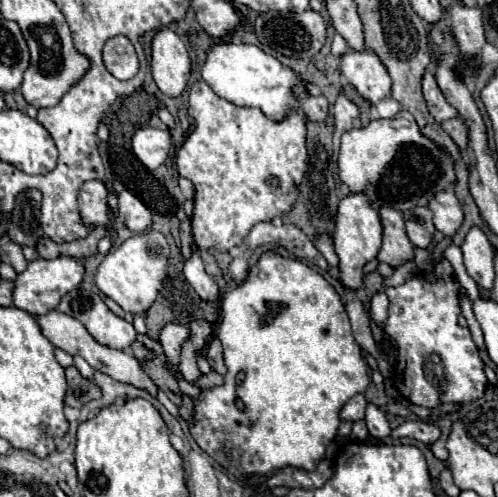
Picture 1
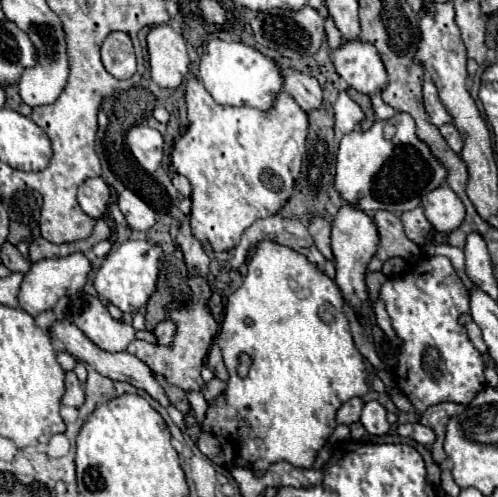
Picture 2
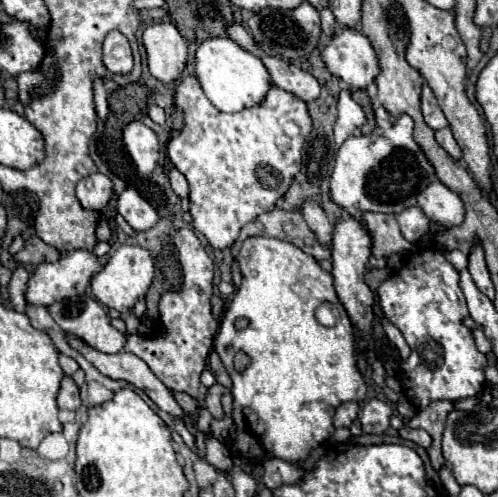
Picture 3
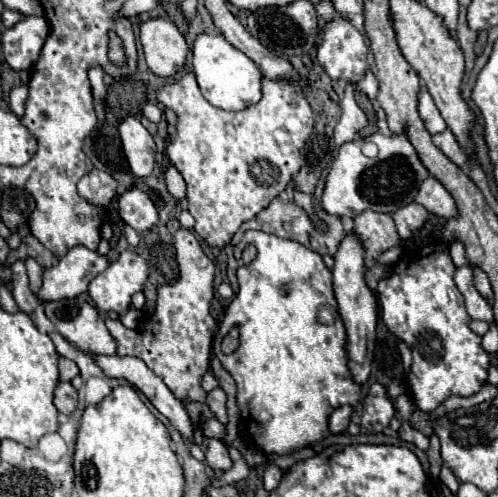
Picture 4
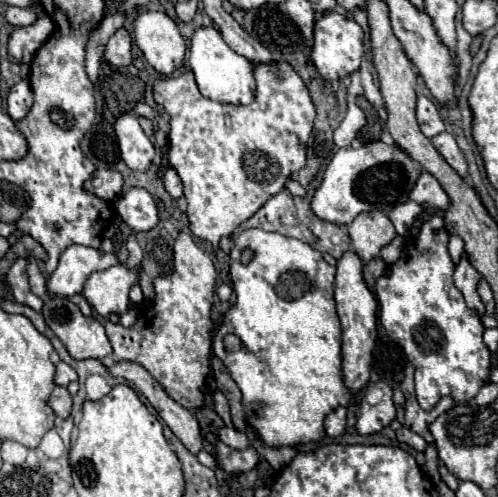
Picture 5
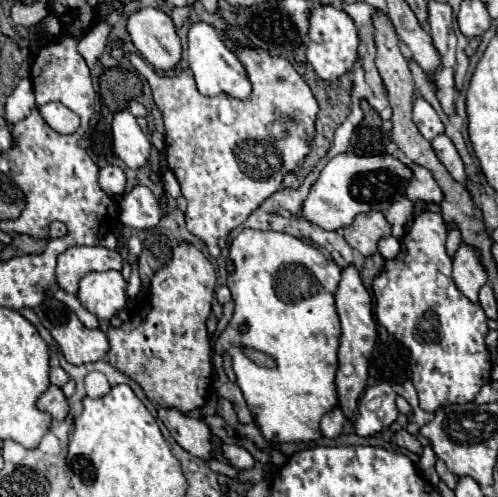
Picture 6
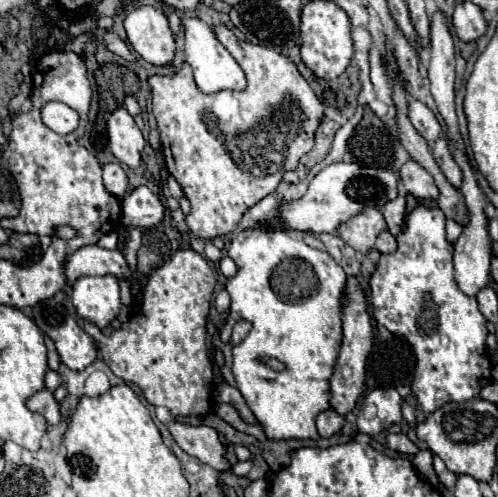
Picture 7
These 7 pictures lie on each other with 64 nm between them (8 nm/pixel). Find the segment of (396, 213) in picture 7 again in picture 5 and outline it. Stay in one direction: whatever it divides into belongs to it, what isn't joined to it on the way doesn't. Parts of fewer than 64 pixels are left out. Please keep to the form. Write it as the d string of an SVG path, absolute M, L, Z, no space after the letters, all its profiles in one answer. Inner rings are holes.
M408 200L408 202L396 206L396 208L390 212L390 220L392 220L396 232L398 232L400 236L404 236L404 234L410 230L410 226L416 222L416 218L418 218L420 214L422 214L422 206L416 204L416 202L412 202L412 200Z

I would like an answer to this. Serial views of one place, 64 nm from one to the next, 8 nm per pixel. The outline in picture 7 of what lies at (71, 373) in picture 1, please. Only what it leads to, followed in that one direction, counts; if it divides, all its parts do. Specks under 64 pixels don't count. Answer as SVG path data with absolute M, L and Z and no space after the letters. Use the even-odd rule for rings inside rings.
M42 390L38 394L34 394L30 400L28 400L28 408L32 412L38 412L42 414L48 424L58 424L62 420L62 414L60 414L60 404L58 400L54 398L54 392L52 390Z

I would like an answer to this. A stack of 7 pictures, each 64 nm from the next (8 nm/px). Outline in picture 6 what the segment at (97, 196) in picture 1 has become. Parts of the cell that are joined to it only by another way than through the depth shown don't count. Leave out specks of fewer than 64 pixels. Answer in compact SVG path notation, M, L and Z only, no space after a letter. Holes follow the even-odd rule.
M104 166L104 168L100 168L98 184L100 184L102 192L106 192L112 198L118 198L124 194L126 176L124 176L122 168L118 168L118 166Z

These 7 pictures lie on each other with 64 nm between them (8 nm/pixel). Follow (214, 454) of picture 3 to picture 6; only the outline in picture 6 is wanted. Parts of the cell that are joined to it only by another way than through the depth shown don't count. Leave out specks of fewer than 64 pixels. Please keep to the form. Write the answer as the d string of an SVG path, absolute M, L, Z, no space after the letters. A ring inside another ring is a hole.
M224 444L222 446L222 452L224 452L224 458L228 460L228 464L234 466L238 472L250 470L254 466L252 454L246 448L238 446L238 444Z

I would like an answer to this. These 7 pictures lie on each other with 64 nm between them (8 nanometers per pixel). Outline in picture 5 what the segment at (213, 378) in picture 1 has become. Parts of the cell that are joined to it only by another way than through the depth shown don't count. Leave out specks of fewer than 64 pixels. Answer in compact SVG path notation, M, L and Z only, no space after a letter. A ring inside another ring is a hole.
M216 390L216 392L212 394L212 402L214 402L214 410L216 410L216 414L224 420L224 424L226 424L228 428L232 428L230 408L228 408L228 400L226 400L226 396L224 396L220 390Z

